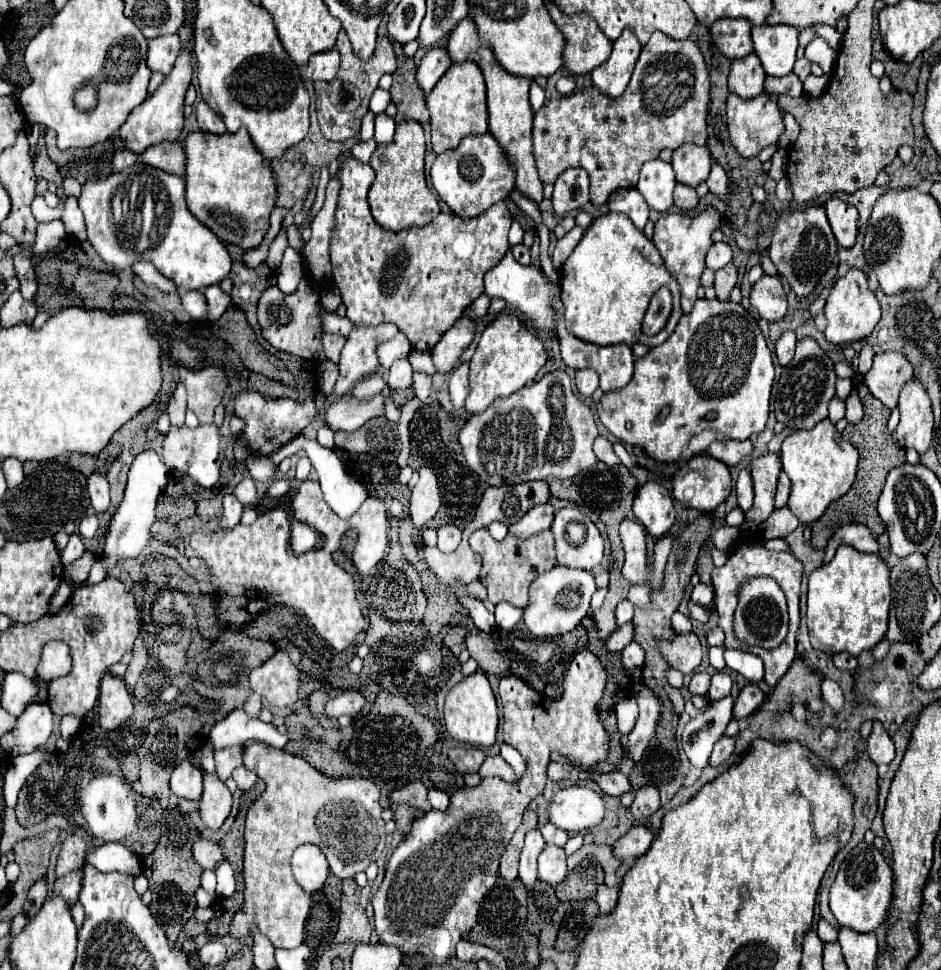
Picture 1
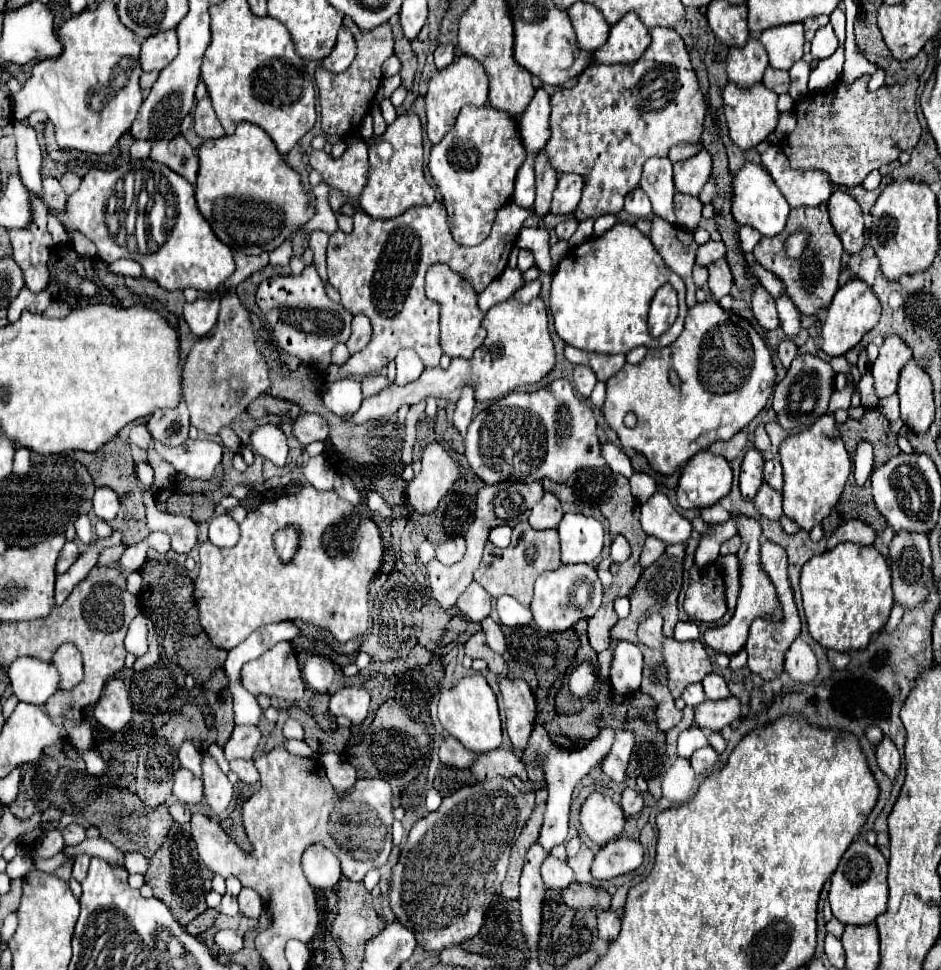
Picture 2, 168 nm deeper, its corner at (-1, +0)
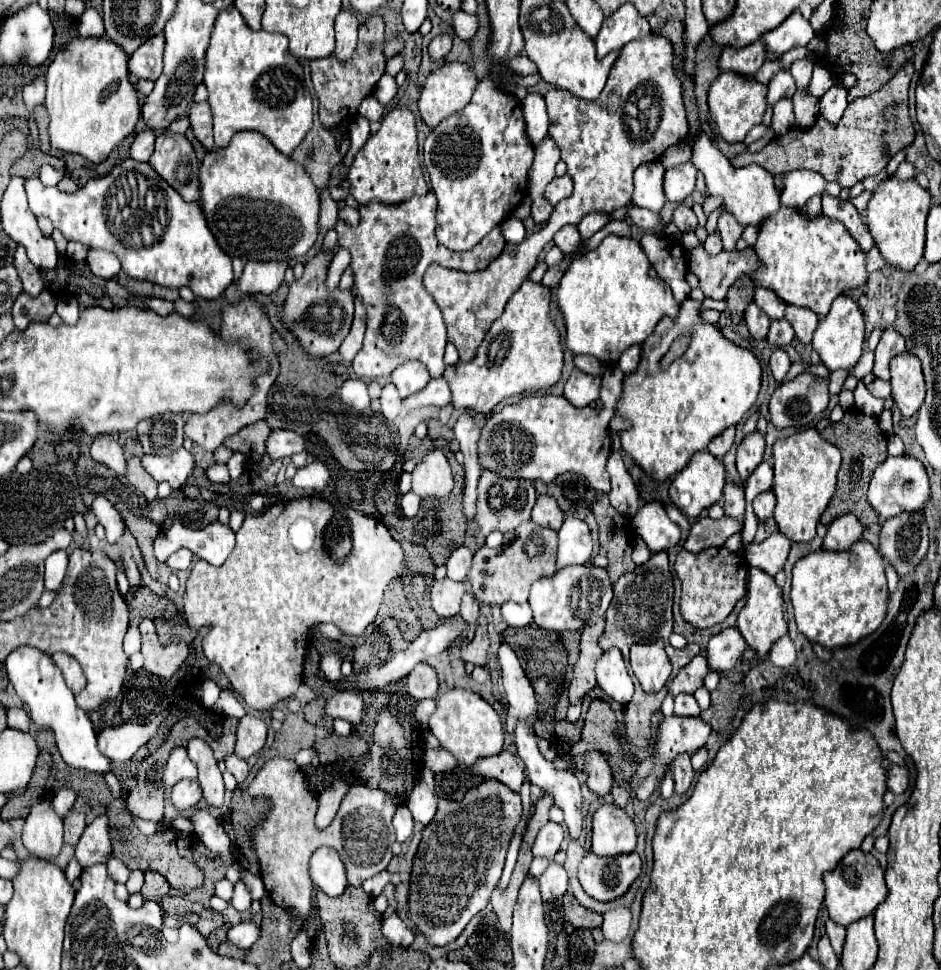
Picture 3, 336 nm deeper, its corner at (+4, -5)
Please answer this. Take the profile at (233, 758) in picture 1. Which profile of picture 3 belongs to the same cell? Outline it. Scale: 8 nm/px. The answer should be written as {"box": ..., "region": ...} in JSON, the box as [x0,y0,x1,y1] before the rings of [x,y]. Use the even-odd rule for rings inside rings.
{"box":[235,716,267,760],"region":[[[243,716],[237,728],[237,742],[235,742],[235,756],[247,760],[257,754],[267,738],[267,726],[263,720],[253,716]]]}

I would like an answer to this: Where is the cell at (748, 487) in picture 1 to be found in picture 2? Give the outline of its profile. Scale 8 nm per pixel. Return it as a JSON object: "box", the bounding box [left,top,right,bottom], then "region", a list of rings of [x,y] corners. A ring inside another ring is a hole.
{"box":[740,447,764,501],"region":[[[752,447],[746,451],[742,459],[742,471],[740,471],[740,491],[746,501],[752,501],[756,491],[762,485],[762,469],[764,469],[764,457],[762,453]]]}

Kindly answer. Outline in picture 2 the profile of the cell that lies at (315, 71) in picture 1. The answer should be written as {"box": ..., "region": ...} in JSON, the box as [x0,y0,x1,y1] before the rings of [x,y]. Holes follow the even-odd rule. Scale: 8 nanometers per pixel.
{"box":[322,27,356,73],"region":[[[342,27],[338,33],[336,47],[332,49],[332,53],[326,59],[322,59],[322,65],[328,71],[340,73],[340,71],[346,71],[350,67],[354,57],[356,57],[356,41],[354,41],[352,33],[346,27]]]}

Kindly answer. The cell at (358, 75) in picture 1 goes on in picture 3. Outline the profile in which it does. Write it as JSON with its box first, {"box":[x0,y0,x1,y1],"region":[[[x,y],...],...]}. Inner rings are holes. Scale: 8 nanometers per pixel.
{"box":[311,14,387,130],"region":[[[379,14],[369,16],[365,24],[359,26],[359,44],[355,56],[347,64],[339,64],[333,56],[311,62],[311,78],[313,78],[315,94],[319,98],[319,122],[323,124],[323,128],[333,130],[341,122],[355,120],[357,108],[363,102],[363,98],[373,94],[375,84],[383,76],[387,62],[383,54],[383,36],[385,36],[383,18]]]}

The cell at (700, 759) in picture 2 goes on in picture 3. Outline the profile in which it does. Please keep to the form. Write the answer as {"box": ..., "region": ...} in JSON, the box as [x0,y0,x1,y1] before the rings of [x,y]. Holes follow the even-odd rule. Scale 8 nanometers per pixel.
{"box":[673,754,695,794],"region":[[[679,754],[673,764],[673,776],[675,776],[675,792],[683,794],[693,782],[695,770],[691,766],[691,756],[689,754]]]}

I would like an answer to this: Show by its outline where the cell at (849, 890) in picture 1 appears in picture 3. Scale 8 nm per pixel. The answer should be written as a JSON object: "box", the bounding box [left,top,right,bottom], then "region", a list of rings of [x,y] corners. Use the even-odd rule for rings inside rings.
{"box":[823,850,887,926],"region":[[[851,850],[835,870],[823,876],[825,882],[825,906],[829,918],[839,926],[849,926],[855,920],[867,918],[875,912],[875,908],[885,900],[887,886],[883,880],[883,868],[873,854],[865,854],[861,850]]]}

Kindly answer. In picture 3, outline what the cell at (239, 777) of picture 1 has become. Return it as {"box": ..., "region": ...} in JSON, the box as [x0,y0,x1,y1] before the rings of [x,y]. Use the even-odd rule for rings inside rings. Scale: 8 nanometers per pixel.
{"box":[225,754,249,782],"region":[[[229,754],[225,756],[225,766],[227,766],[227,772],[231,772],[235,776],[237,782],[245,782],[247,776],[249,776],[249,766],[245,760],[239,760],[235,754]]]}

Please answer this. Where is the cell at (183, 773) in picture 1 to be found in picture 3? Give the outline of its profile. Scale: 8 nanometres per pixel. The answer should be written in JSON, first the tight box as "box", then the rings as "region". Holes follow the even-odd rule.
{"box":[169,780,201,812],"region":[[[181,780],[169,790],[169,796],[171,796],[173,806],[179,812],[185,812],[197,806],[197,802],[201,800],[201,788],[195,780]]]}

